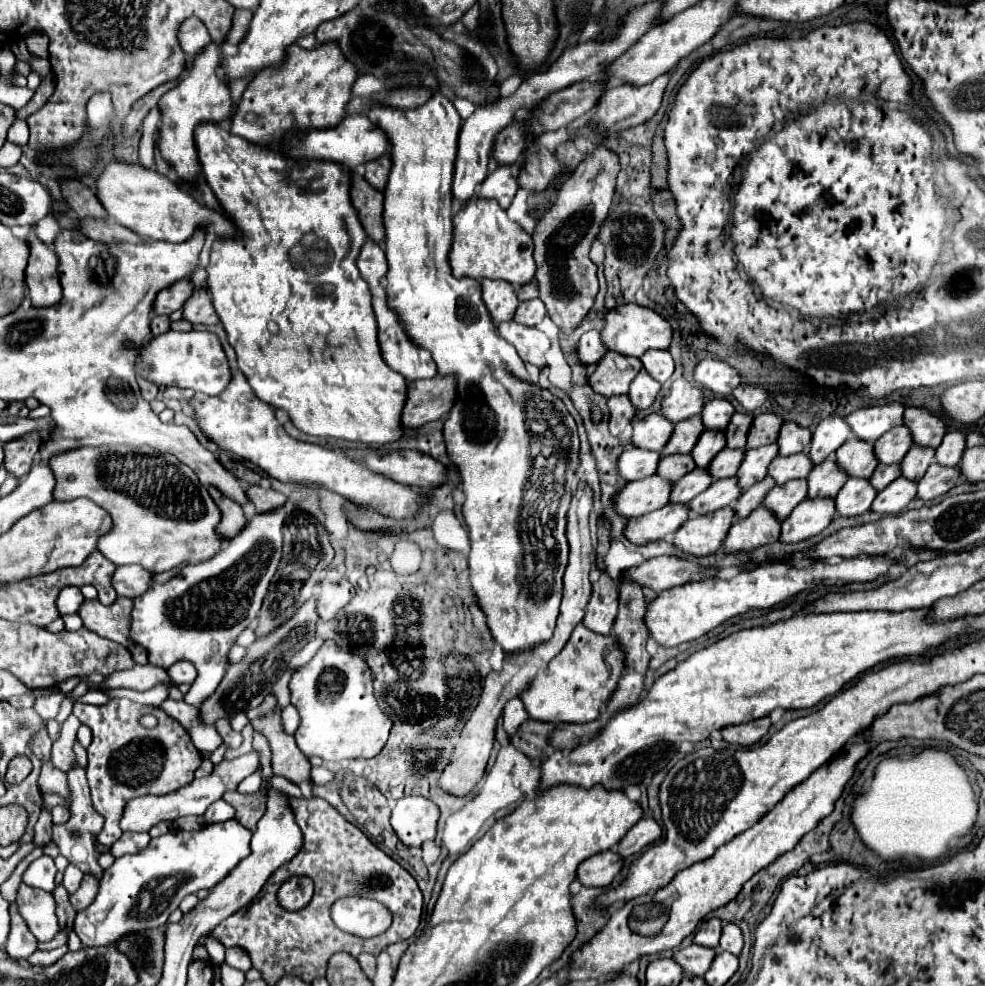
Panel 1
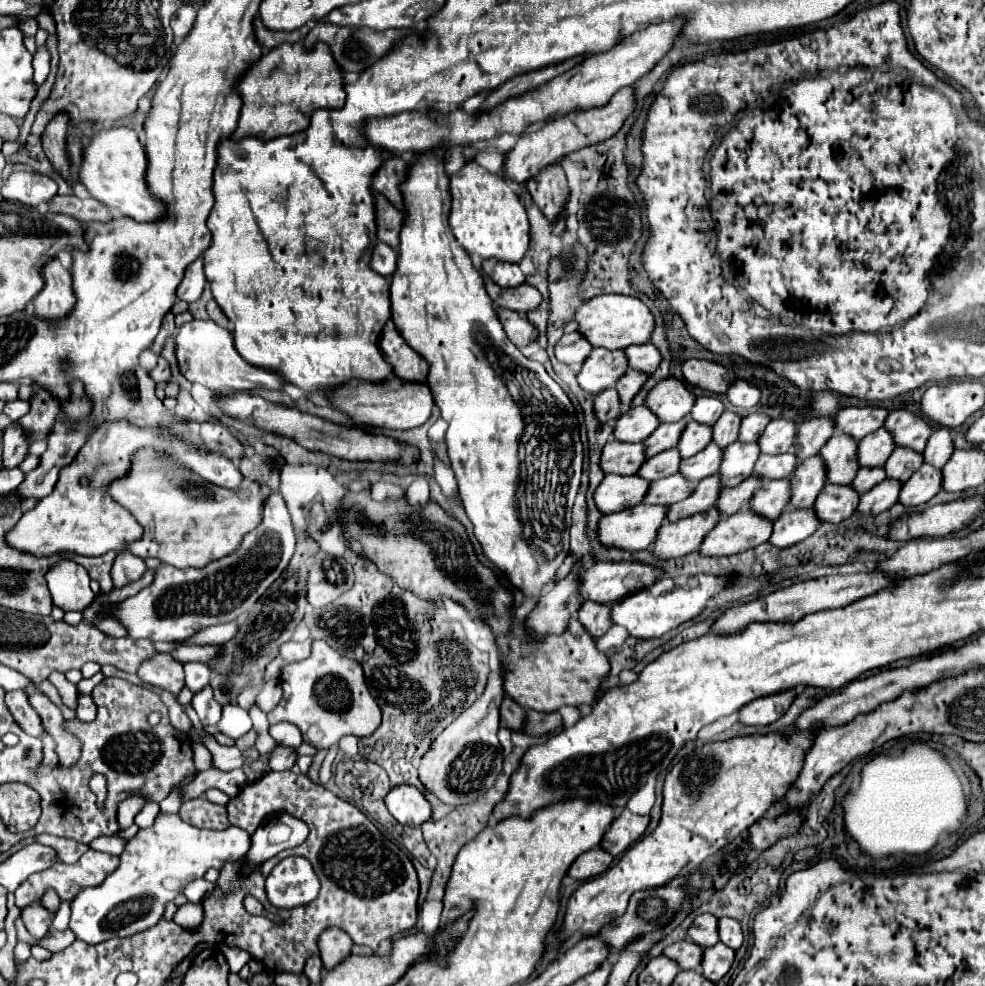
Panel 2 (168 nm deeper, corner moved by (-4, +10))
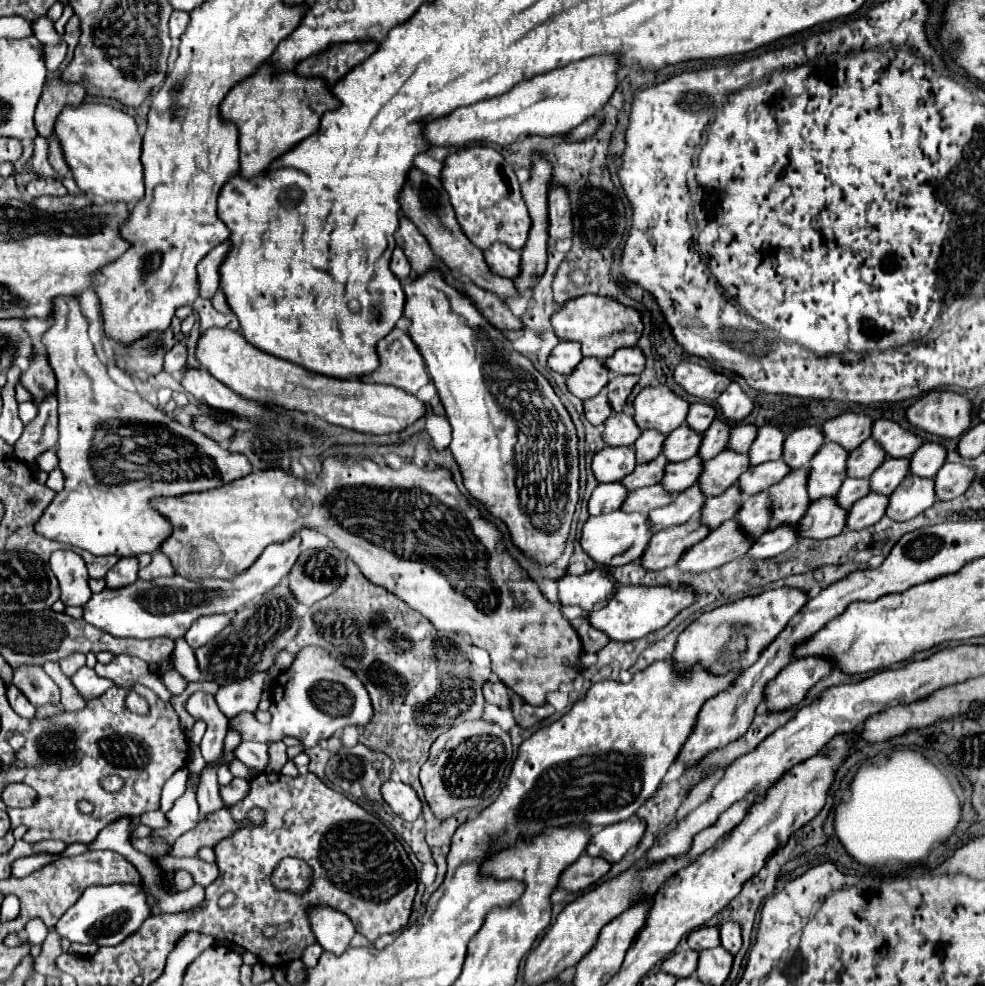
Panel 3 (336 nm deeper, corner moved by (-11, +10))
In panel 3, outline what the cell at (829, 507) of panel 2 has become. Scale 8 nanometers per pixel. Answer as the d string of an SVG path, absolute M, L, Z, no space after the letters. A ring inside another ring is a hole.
M822 497L810 503L808 513L800 519L800 525L796 525L796 533L800 539L808 537L814 541L840 535L846 523L846 515L848 511L838 507L834 497Z

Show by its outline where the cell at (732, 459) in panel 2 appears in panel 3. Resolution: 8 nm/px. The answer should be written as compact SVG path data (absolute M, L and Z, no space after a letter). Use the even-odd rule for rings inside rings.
M722 451L710 461L702 461L702 473L698 477L698 485L706 497L714 497L718 493L724 493L730 485L734 485L748 469L748 455Z

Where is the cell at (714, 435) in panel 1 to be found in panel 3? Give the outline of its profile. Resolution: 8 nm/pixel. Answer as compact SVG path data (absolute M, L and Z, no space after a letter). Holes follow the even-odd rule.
M682 425L680 429L674 429L670 435L666 435L662 455L670 463L686 461L688 457L694 457L698 453L698 445L700 445L700 435Z

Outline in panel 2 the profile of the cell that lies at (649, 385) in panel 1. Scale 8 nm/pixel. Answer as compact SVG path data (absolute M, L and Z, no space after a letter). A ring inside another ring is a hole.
M629 369L621 381L617 381L617 391L619 391L619 397L621 397L621 403L623 405L631 405L633 397L641 391L641 387L645 385L645 381L649 379L647 373L635 373L635 369Z

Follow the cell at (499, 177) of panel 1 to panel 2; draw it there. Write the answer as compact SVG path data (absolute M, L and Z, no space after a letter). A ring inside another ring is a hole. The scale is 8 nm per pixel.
M629 85L621 91L617 91L607 105L597 107L597 109L587 109L587 111L573 111L565 117L553 119L545 125L541 125L539 129L531 129L527 133L523 133L517 141L517 145L507 153L505 157L505 165L501 167L501 177L507 181L515 181L515 183L525 183L529 177L537 175L543 167L555 163L557 159L583 149L587 145L605 141L609 137L613 137L625 123L625 119L635 111L635 87Z

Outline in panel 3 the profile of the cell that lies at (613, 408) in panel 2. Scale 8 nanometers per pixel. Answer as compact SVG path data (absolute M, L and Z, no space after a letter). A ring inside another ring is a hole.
M604 391L598 393L596 397L584 401L584 415L592 425L602 425L610 413L612 413L612 407L610 407Z

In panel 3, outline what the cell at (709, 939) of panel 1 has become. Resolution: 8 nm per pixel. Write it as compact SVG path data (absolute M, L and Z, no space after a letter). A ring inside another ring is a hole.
M700 927L688 935L688 947L694 951L704 951L720 945L718 937L718 927Z

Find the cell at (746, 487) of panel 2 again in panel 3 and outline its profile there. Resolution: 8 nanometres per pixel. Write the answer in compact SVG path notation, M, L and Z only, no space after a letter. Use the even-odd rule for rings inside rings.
M732 485L724 493L720 493L716 497L708 497L704 501L700 521L708 529L716 529L724 521L732 519L738 513L738 509L740 509L740 489L738 489L738 485Z

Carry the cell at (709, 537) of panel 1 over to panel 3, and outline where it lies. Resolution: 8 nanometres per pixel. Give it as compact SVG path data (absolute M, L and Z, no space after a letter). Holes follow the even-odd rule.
M692 517L692 521L686 521L684 525L676 525L672 529L664 529L656 535L652 535L648 549L640 557L640 567L648 571L660 571L666 567L676 565L680 555L702 541L708 535L706 525L700 523L700 517Z

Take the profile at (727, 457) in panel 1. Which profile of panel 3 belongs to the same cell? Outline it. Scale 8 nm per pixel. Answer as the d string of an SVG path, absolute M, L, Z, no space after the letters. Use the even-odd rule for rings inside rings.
M698 455L688 461L668 463L660 483L664 485L664 489L668 489L668 493L680 493L696 483L696 479L700 475L700 463L702 463L702 459Z

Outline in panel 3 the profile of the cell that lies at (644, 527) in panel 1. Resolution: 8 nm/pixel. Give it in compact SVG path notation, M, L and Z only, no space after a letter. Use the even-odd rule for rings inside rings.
M616 511L616 513L608 513L608 515L600 515L600 517L590 517L582 527L580 545L598 565L618 567L618 565L626 565L626 563L640 559L650 537L652 535L650 535L646 515Z

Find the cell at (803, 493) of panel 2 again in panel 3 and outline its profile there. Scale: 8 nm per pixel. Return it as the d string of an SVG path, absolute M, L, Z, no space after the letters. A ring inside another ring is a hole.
M794 469L784 477L784 481L778 481L768 489L768 497L772 499L772 519L782 525L798 525L800 517L804 517L810 499L806 493L806 477L808 471Z

